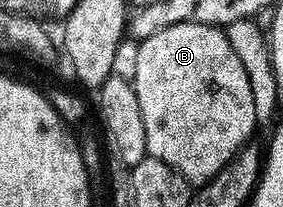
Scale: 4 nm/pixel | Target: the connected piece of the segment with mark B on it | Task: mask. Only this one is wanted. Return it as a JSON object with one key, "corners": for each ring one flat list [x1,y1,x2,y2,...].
{"corners":[[179,22,178,25,167,27,160,30,157,34,151,35,146,40,139,43,139,63,135,69,133,89,135,94,139,94,139,110,143,110,143,127,147,130,147,153,148,155,159,158,159,162,167,162,175,171,185,179,190,186,200,186,206,184,227,162,233,160,233,156,244,144,250,143,254,139,253,131,258,131,255,118,254,99,251,94,251,85,248,82,247,73,243,68,243,63,239,60,235,51,231,48,228,38,224,31,215,25,201,25,199,22]]}

